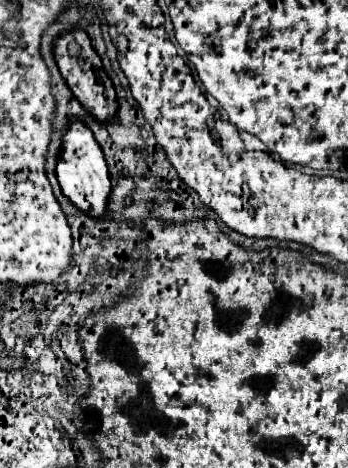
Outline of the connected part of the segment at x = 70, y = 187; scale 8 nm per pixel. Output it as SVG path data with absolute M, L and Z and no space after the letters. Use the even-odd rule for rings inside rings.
M69 117L69 129L61 141L63 141L63 145L59 151L55 173L57 173L59 185L63 189L63 195L75 207L79 207L83 213L87 213L91 217L101 217L105 213L107 197L111 193L111 181L109 181L107 163L105 163L105 157L103 157L99 143L95 141L91 129L85 127L83 121L77 117ZM69 173L75 173L75 175L69 177Z

